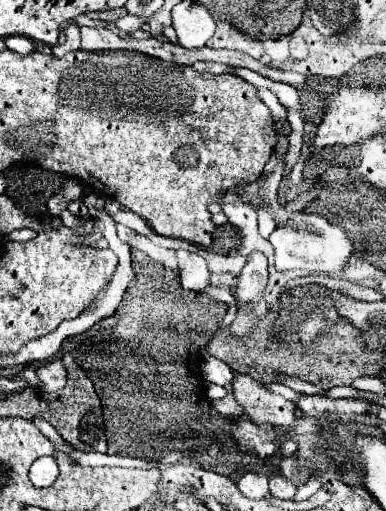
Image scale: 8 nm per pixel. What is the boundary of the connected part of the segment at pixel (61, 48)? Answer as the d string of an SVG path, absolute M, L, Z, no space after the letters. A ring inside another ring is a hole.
M68 25L68 27L64 29L62 41L52 47L52 53L54 53L56 57L64 57L66 53L76 51L76 49L80 49L80 29L78 29L78 25Z

